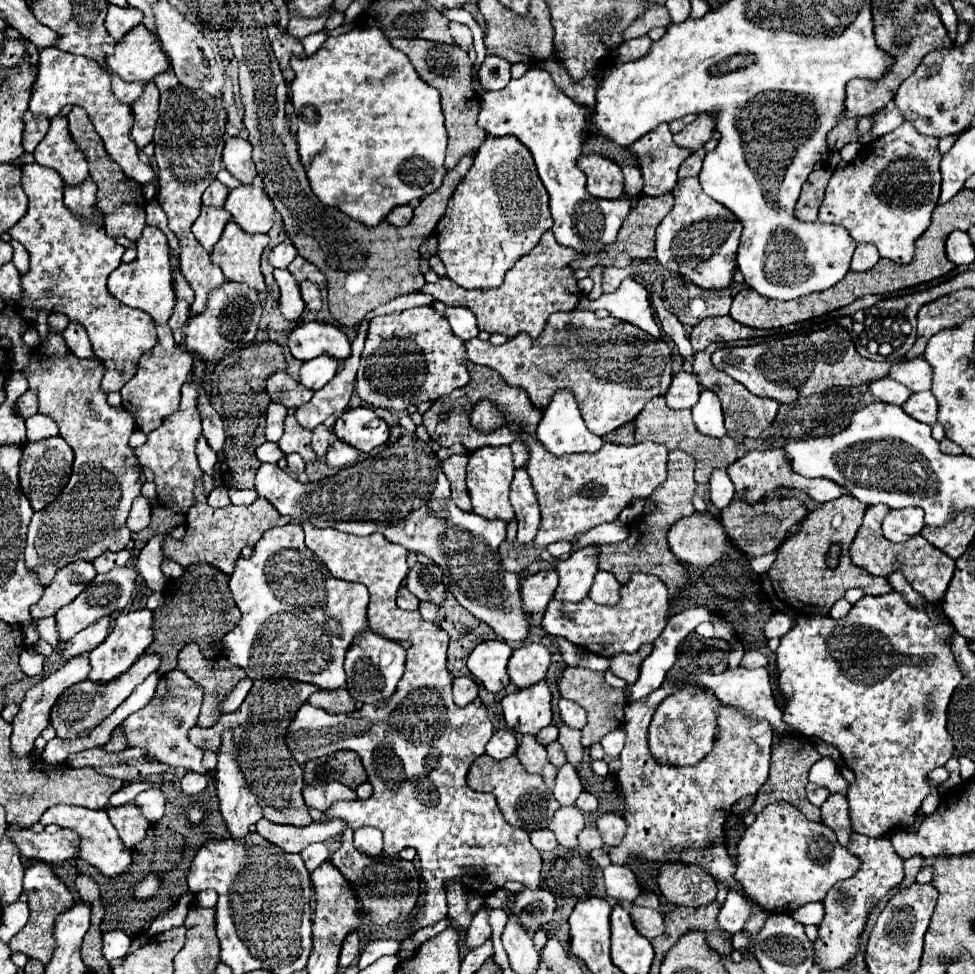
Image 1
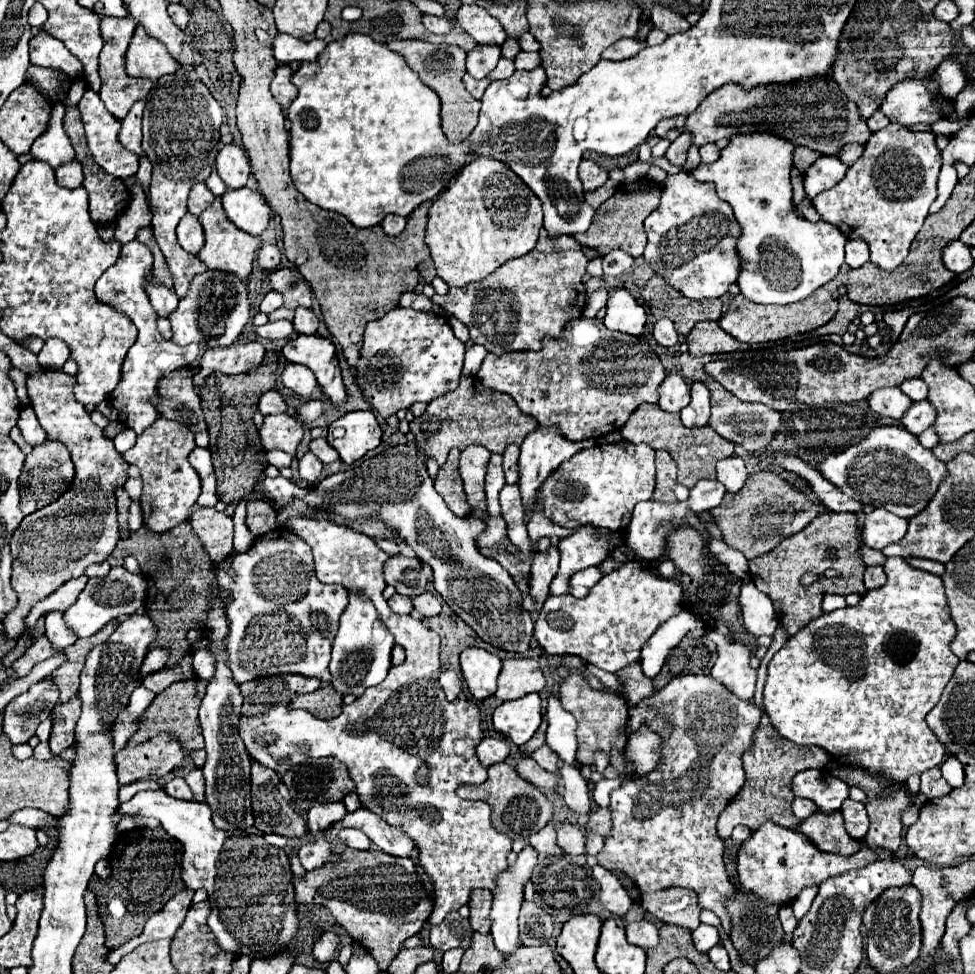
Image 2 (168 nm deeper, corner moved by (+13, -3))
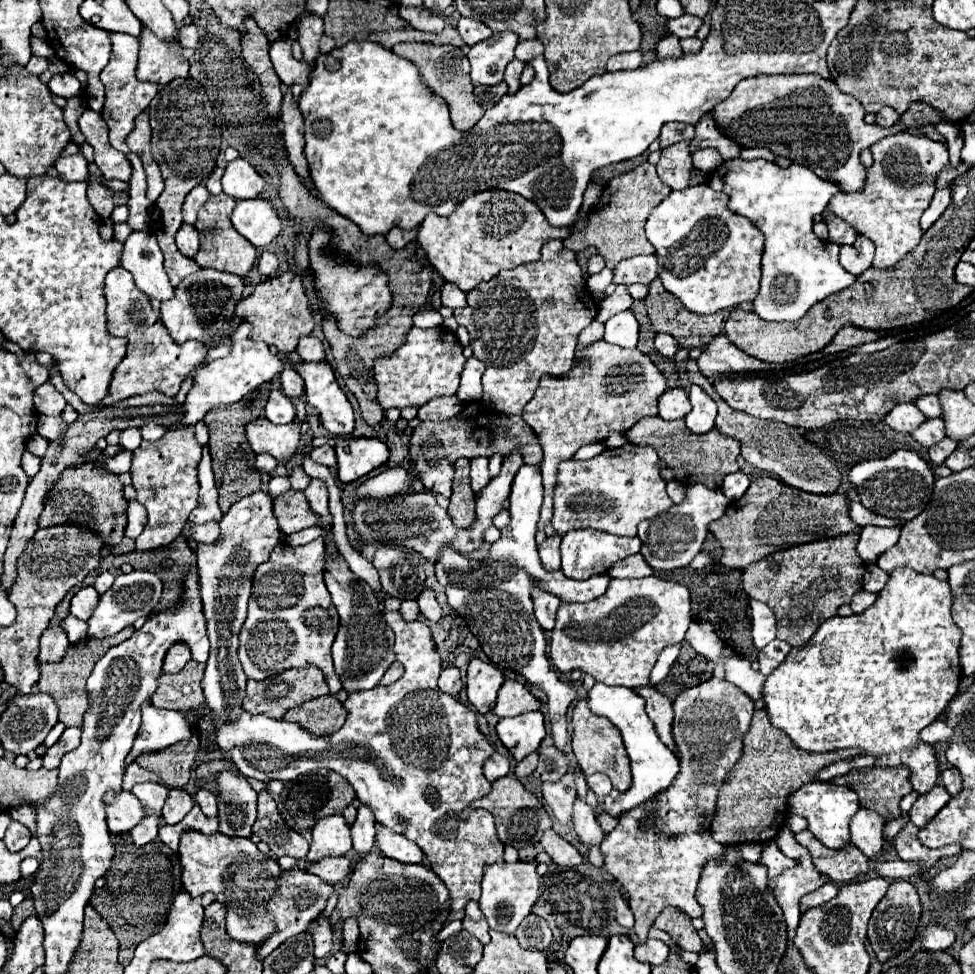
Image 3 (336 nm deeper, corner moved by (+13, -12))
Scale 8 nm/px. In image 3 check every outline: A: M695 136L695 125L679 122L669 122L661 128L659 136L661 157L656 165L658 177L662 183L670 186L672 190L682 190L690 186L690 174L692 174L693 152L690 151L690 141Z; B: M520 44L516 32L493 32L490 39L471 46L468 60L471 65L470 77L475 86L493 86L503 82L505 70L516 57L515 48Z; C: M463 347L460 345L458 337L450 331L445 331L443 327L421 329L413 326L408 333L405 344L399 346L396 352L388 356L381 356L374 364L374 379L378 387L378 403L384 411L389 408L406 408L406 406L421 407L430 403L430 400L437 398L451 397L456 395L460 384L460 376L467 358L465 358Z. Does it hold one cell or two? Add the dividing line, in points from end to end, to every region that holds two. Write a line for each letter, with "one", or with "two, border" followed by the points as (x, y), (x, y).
A: two, border (689, 141), (677, 141), (661, 149)
B: one
C: one

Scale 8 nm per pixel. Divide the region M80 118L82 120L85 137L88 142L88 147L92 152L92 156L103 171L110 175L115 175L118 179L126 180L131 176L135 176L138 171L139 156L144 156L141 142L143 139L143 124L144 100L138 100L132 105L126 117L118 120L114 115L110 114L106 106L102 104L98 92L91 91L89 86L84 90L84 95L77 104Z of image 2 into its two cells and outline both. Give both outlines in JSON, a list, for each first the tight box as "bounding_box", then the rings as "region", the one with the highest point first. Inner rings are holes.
[{"bounding_box":[77,86,139,180],"region":[[[89,86],[86,87],[84,95],[82,95],[82,98],[77,104],[77,108],[79,109],[80,118],[85,129],[88,147],[97,165],[102,167],[103,171],[106,171],[110,175],[115,175],[118,179],[126,180],[131,176],[135,176],[136,171],[139,169],[139,155],[127,151],[120,144],[118,134],[121,128],[121,120],[118,120],[118,118],[115,118],[114,115],[108,112],[106,106],[102,104],[98,92],[91,91]]]},{"bounding_box":[118,100,145,156],"region":[[[138,100],[137,103],[134,103],[126,117],[121,120],[121,128],[118,134],[118,140],[120,140],[122,147],[139,156],[145,155],[141,146],[144,111],[144,100]]]}]

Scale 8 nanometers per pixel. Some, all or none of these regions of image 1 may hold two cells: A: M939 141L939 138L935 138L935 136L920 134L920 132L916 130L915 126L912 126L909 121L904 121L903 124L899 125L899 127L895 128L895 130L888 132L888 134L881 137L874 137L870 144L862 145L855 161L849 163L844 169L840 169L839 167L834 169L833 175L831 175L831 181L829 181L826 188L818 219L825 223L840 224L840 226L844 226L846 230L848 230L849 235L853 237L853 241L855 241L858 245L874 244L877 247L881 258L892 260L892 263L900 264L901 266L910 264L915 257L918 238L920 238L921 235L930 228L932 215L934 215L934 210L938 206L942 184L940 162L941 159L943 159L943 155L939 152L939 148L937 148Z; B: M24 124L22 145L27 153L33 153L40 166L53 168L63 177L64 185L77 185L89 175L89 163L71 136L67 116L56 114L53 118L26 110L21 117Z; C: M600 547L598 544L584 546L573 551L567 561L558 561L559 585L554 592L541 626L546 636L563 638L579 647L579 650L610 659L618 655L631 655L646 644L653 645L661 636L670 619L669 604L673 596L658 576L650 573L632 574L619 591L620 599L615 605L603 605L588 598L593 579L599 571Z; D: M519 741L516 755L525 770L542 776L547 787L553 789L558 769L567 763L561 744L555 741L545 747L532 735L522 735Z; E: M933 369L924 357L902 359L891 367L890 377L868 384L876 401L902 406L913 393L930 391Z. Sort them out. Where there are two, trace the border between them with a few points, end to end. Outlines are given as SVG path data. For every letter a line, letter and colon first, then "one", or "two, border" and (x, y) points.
A: one
B: two, border (50, 119), (47, 131), (34, 147), (33, 152)
C: two, border (587, 597), (585, 596), (578, 601), (554, 599)
D: two, border (546, 747), (547, 758), (557, 769)
E: two, border (889, 377), (899, 381), (913, 392)

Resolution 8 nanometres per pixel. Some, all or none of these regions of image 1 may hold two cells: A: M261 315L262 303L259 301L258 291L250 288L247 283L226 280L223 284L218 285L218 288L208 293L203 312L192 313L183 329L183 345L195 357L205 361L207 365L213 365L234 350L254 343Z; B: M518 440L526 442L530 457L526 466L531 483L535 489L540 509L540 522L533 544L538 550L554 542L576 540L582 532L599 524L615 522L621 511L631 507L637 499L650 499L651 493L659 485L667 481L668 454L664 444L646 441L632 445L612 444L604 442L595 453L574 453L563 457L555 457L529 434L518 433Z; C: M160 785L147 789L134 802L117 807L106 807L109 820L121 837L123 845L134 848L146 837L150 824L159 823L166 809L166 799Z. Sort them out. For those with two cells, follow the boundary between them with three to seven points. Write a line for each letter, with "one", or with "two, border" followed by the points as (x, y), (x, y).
A: one
B: one
C: two, border (134, 802), (142, 815), (150, 823)

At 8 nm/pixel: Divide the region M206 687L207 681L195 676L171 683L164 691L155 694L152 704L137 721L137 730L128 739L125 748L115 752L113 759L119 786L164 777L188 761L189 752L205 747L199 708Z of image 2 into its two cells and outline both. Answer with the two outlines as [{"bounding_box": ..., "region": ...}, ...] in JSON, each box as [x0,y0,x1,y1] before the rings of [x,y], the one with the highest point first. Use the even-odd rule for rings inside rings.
[{"bounding_box":[126,676,207,752],"region":[[[195,676],[190,680],[171,683],[164,691],[155,694],[152,704],[147,707],[137,721],[137,730],[126,742],[128,748],[136,747],[140,743],[149,742],[149,739],[158,734],[169,734],[179,739],[183,748],[188,752],[205,747],[202,728],[199,720],[199,708],[203,696],[206,694],[207,681]]]},{"bounding_box":[113,733,189,786],"region":[[[163,733],[149,739],[149,742],[138,744],[136,747],[128,748],[125,746],[122,750],[115,752],[113,759],[116,766],[119,786],[121,786],[144,779],[150,780],[164,777],[183,762],[188,761],[189,752],[183,748],[179,739],[173,735]]]}]

